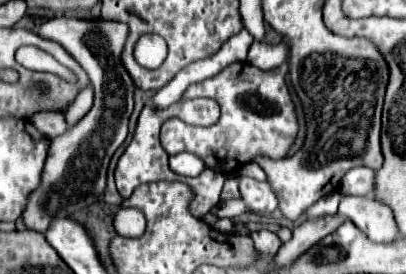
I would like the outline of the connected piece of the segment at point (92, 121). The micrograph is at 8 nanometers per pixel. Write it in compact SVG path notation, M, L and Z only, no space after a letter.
M60 17L42 23L36 33L42 39L60 43L88 73L94 87L92 109L70 131L50 139L42 181L36 191L28 195L22 219L28 229L44 233L56 217L70 217L80 209L92 205L106 189L106 171L112 155L124 143L128 133L128 117L134 107L134 83L126 69L122 69L120 55L126 41L126 25L110 21L86 21L74 17Z

